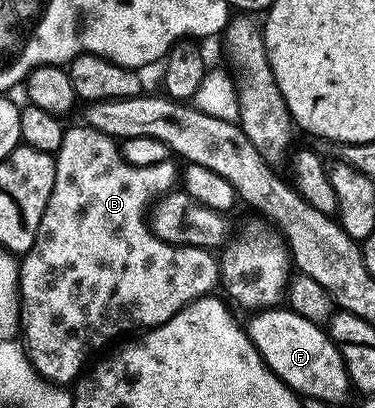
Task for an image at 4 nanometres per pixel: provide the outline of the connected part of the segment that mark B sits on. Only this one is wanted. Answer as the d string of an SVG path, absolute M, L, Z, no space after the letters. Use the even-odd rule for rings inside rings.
M70 124L66 126L64 140L60 140L60 148L54 163L56 164L56 180L52 184L52 196L48 196L48 208L44 208L44 216L40 216L40 228L36 232L33 248L27 254L21 255L20 258L18 268L18 296L22 307L20 332L24 337L24 345L38 374L50 382L70 384L83 373L84 367L91 361L90 353L93 350L108 345L113 338L120 337L125 330L145 332L154 326L172 320L172 316L176 316L176 312L180 312L180 308L184 308L188 303L194 302L198 298L207 297L213 291L210 289L219 285L220 279L218 276L218 258L211 251L201 250L195 246L173 246L160 240L150 231L147 216L148 207L162 195L169 194L171 190L175 189L180 178L179 167L174 167L173 161L167 160L151 166L133 166L122 157L119 143L115 139L109 138L107 134L91 126L85 124L72 126Z

